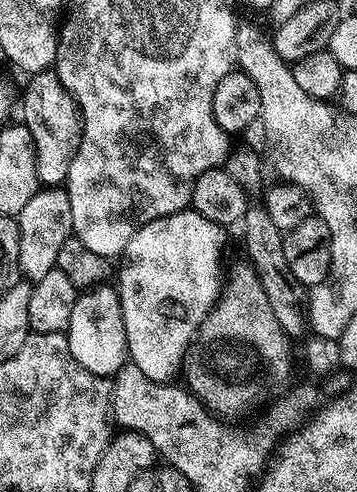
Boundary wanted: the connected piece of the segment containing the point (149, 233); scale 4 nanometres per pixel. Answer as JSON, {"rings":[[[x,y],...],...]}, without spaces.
{"rings":[[[192,208],[183,209],[179,213],[172,213],[170,217],[160,217],[151,223],[147,223],[135,235],[131,235],[131,243],[127,243],[123,254],[125,266],[121,269],[121,285],[119,292],[121,295],[121,306],[123,307],[123,323],[127,327],[127,347],[129,348],[129,361],[147,375],[147,379],[152,381],[172,382],[173,377],[182,372],[185,354],[189,351],[189,346],[193,343],[193,338],[197,336],[197,329],[205,321],[205,317],[213,310],[213,304],[221,296],[223,288],[223,269],[221,273],[221,252],[225,249],[226,230],[217,225],[211,219],[203,219],[203,215],[194,213]]]}

